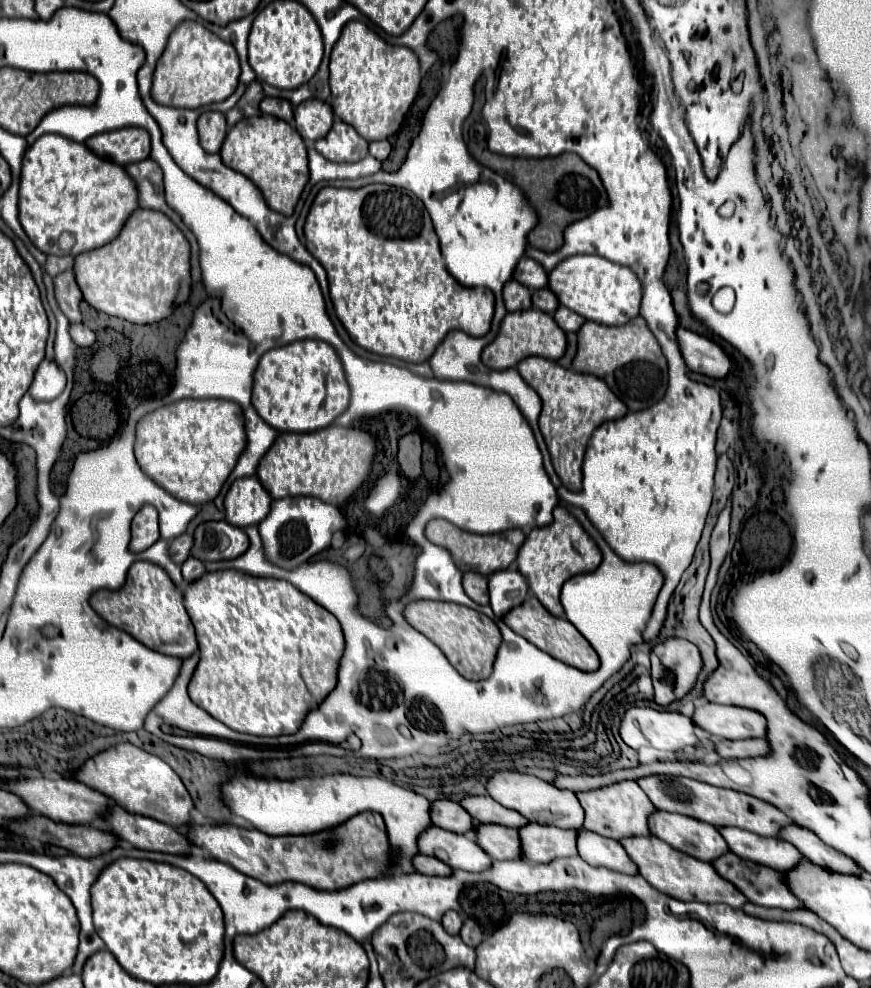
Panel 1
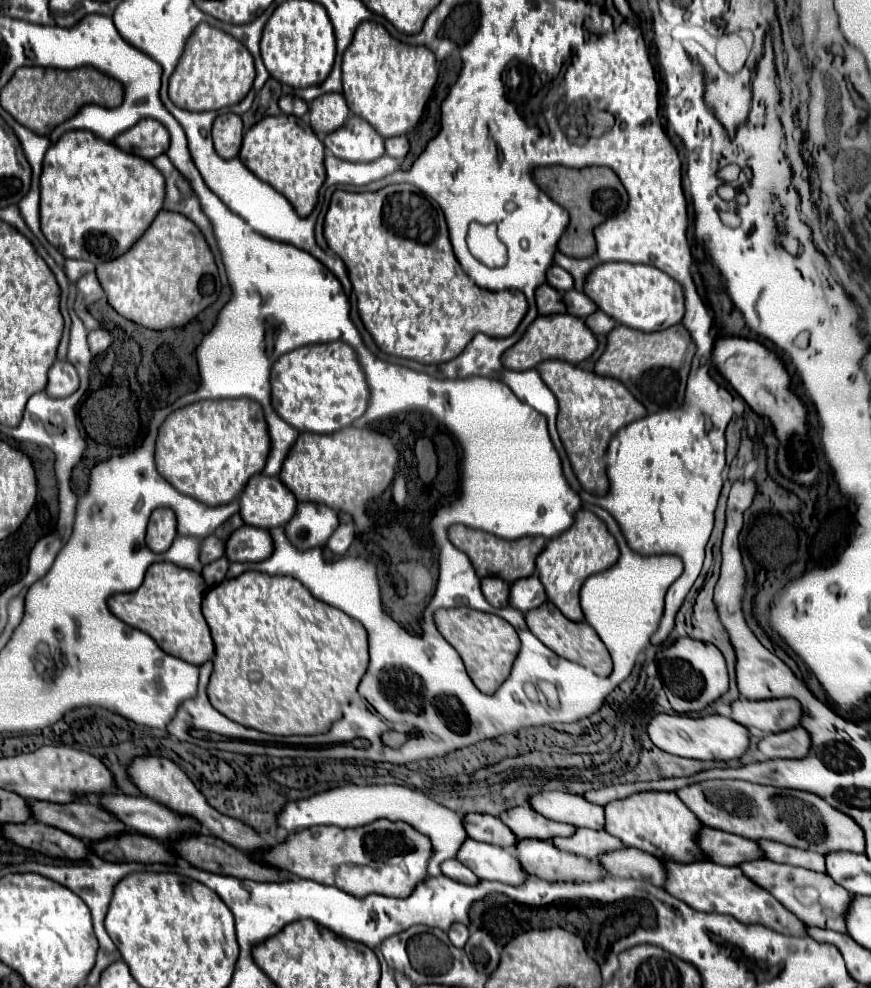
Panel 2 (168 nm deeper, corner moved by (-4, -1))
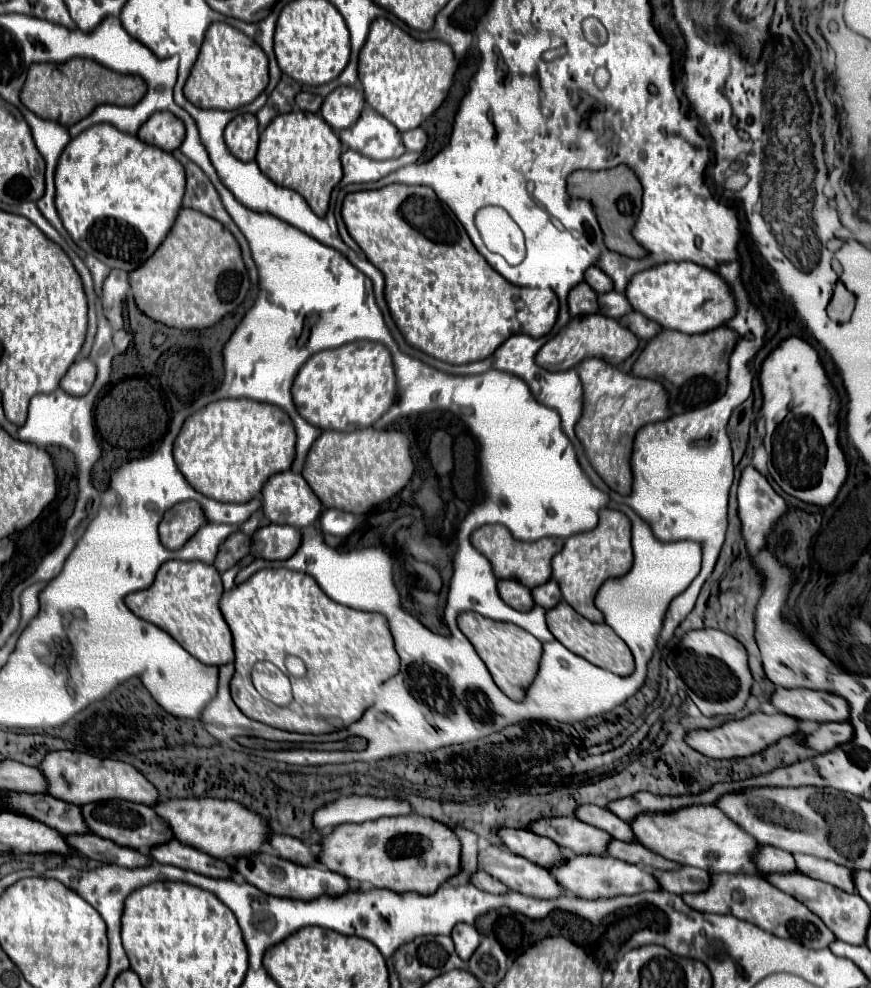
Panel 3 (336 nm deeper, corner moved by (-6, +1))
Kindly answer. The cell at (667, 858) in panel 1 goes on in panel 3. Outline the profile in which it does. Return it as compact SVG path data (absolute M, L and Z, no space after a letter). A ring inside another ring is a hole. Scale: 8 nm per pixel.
M721 873L713 875L715 881L711 881L711 889L707 893L685 893L683 901L703 913L733 913L741 921L755 923L759 929L773 933L781 939L793 939L807 949L827 949L833 941L835 935L827 929L827 925L811 913L801 901L791 897L789 893L773 887L767 879L763 877L751 877L751 875L731 875L731 873Z

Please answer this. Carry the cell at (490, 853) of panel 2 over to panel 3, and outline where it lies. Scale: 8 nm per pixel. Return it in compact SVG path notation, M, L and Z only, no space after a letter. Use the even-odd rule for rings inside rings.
M489 847L479 853L479 863L487 873L503 881L511 891L535 897L535 899L553 899L565 893L551 873L531 865L527 859L513 855L501 847Z

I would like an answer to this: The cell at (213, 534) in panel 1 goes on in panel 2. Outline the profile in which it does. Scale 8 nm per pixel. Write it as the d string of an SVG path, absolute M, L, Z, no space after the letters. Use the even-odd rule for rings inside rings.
M243 525L233 531L225 541L225 557L229 561L263 561L273 551L273 541L269 531Z

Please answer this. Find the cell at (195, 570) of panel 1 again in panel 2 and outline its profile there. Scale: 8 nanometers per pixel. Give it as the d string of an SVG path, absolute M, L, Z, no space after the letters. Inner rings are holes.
M222 557L209 565L206 565L202 571L202 576L206 585L209 584L209 587L212 587L221 583L221 581L225 579L229 564L228 559Z

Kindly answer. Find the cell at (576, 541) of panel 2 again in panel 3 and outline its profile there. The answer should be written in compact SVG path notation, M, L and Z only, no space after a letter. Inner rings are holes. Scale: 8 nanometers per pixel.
M603 509L599 517L601 521L595 531L585 531L575 537L569 537L563 551L553 559L553 579L559 581L563 599L573 605L575 611L595 623L605 621L603 613L595 607L595 595L599 591L599 585L603 585L607 579L627 575L633 563L629 517L615 509Z

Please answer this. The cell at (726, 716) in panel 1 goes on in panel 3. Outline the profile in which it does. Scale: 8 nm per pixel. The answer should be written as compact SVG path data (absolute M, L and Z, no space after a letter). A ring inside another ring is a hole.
M777 687L771 701L781 713L799 717L801 721L847 721L851 711L845 697L815 689Z

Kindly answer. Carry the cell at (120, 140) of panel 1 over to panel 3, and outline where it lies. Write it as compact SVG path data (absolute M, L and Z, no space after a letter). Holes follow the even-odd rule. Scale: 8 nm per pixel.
M159 111L149 117L149 121L137 133L143 141L157 145L165 151L175 151L185 139L185 125L169 111Z

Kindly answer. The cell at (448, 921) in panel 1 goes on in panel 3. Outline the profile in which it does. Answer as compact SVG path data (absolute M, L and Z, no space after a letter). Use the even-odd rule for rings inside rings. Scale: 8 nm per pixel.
M467 923L455 925L451 937L455 941L455 951L459 953L459 957L463 961L469 961L469 957L475 953L475 949L479 947L479 941L481 941L477 929L473 925L467 925Z

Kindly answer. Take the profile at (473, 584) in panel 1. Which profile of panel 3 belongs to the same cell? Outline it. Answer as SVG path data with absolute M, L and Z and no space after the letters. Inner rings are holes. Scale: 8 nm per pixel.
M515 579L499 581L499 593L501 593L503 601L507 601L511 607L515 607L515 609L519 609L519 611L529 611L529 609L535 607L531 589L525 587L525 585L521 585L521 583L515 581Z

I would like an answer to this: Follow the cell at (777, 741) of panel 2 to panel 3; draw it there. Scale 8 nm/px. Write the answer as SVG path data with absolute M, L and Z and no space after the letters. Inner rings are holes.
M843 721L843 723L823 723L821 729L809 733L805 741L817 753L827 753L827 751L851 741L853 737L855 737L853 725L849 721Z

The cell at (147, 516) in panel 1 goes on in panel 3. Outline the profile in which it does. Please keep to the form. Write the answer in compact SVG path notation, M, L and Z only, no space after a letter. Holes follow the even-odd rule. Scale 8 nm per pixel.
M185 501L175 505L173 509L169 509L159 525L159 535L161 535L161 543L171 549L177 551L181 549L207 521L205 511L201 509L201 505L197 501Z

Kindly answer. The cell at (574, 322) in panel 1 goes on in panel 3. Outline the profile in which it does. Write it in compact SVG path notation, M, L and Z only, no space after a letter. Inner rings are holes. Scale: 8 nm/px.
M629 313L629 315L621 317L619 321L621 321L621 325L629 327L629 329L631 329L637 337L641 337L643 341L653 339L655 335L659 335L659 333L663 331L663 327L661 327L659 323L655 323L655 321L647 319L647 317L645 317L645 315L641 315L641 313Z

